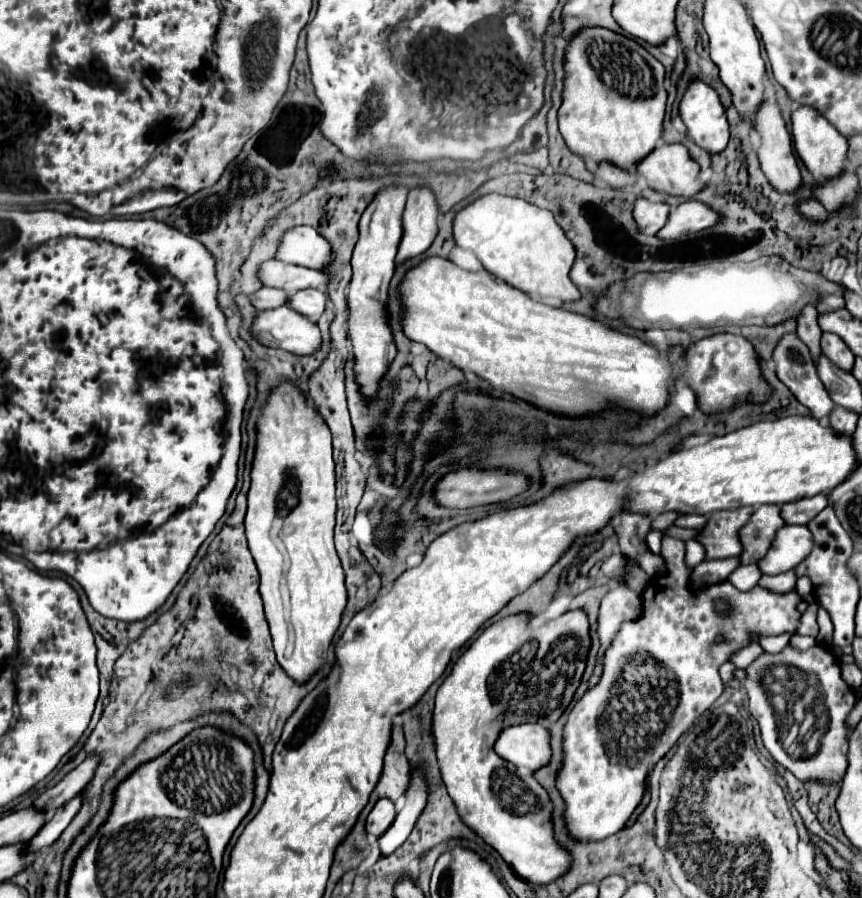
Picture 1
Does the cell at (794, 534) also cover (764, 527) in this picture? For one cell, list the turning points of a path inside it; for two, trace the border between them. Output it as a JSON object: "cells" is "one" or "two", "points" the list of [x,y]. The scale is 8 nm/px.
{"cells":"two","points":[[757,563],[759,559],[762,559],[767,554],[777,531],[786,524]]}

